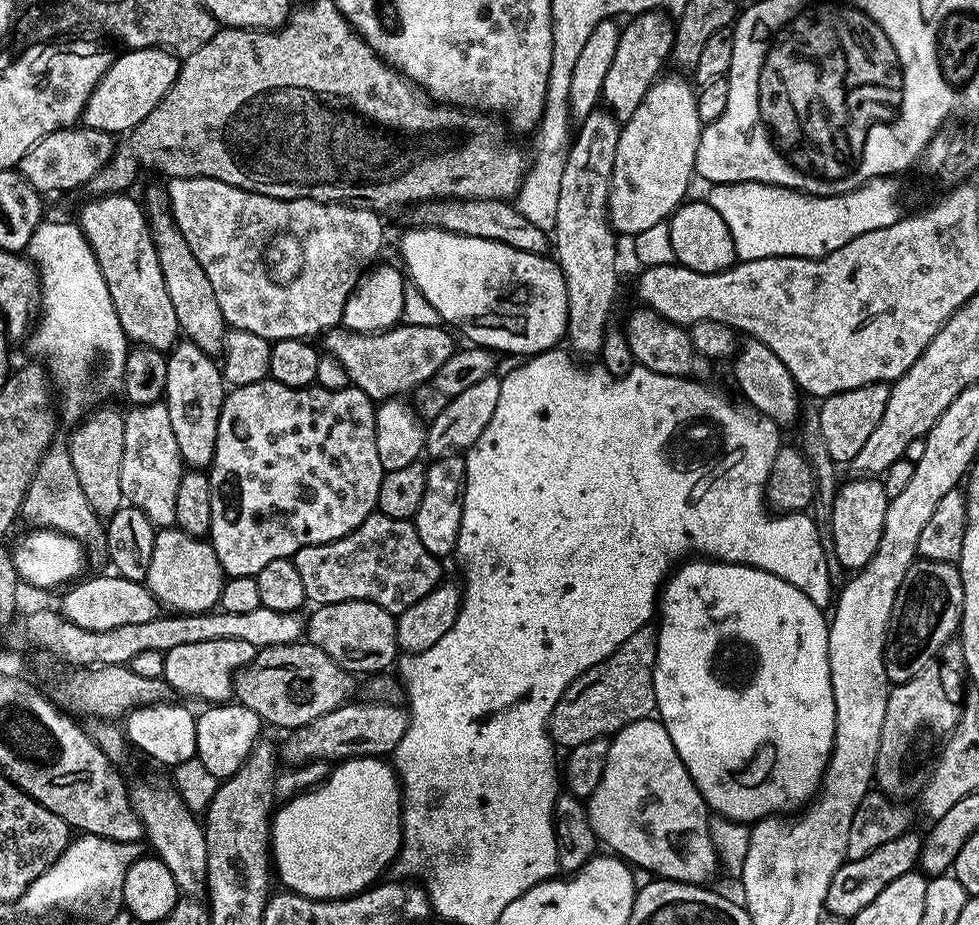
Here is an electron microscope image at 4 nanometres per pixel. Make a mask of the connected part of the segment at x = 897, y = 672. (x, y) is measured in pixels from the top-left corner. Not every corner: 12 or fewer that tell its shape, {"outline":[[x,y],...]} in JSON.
{"outline":[[917,559],[884,635],[889,681],[923,672],[957,635],[956,564]]}

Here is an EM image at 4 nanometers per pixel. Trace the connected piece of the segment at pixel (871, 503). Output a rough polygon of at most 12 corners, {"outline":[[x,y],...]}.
{"outline":[[851,478],[833,502],[835,563],[859,570],[882,538],[889,498]]}

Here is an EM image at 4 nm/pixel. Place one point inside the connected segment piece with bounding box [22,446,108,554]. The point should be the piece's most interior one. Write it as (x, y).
(54, 500)

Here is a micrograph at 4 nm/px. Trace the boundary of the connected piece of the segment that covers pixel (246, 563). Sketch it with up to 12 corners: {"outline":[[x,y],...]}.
{"outline":[[232,388],[210,543],[257,576],[377,511],[377,405]]}

